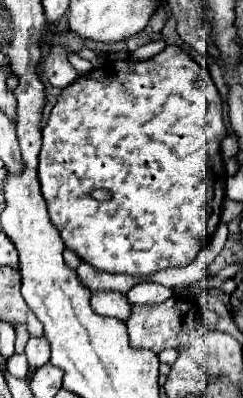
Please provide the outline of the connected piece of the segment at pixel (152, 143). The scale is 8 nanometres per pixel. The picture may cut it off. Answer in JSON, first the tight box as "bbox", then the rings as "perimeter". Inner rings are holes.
{"bbox":[39,46,227,276],"perimeter":[[[167,46],[163,52],[143,62],[139,60],[125,60],[125,62],[119,60],[119,64],[105,62],[101,68],[79,76],[77,82],[63,88],[61,96],[57,98],[57,104],[51,110],[49,122],[43,128],[43,148],[39,154],[41,192],[43,192],[43,198],[47,200],[51,222],[59,230],[65,246],[71,248],[75,254],[79,254],[83,262],[89,262],[97,270],[111,272],[111,274],[145,276],[169,266],[187,266],[191,260],[197,258],[203,242],[215,234],[217,224],[221,222],[221,208],[225,202],[225,180],[227,180],[225,162],[221,156],[221,140],[225,138],[225,134],[227,134],[227,128],[223,120],[223,100],[211,76],[177,46]],[[97,188],[111,190],[113,198],[107,202],[97,202],[95,198],[91,198],[91,192]]]}

